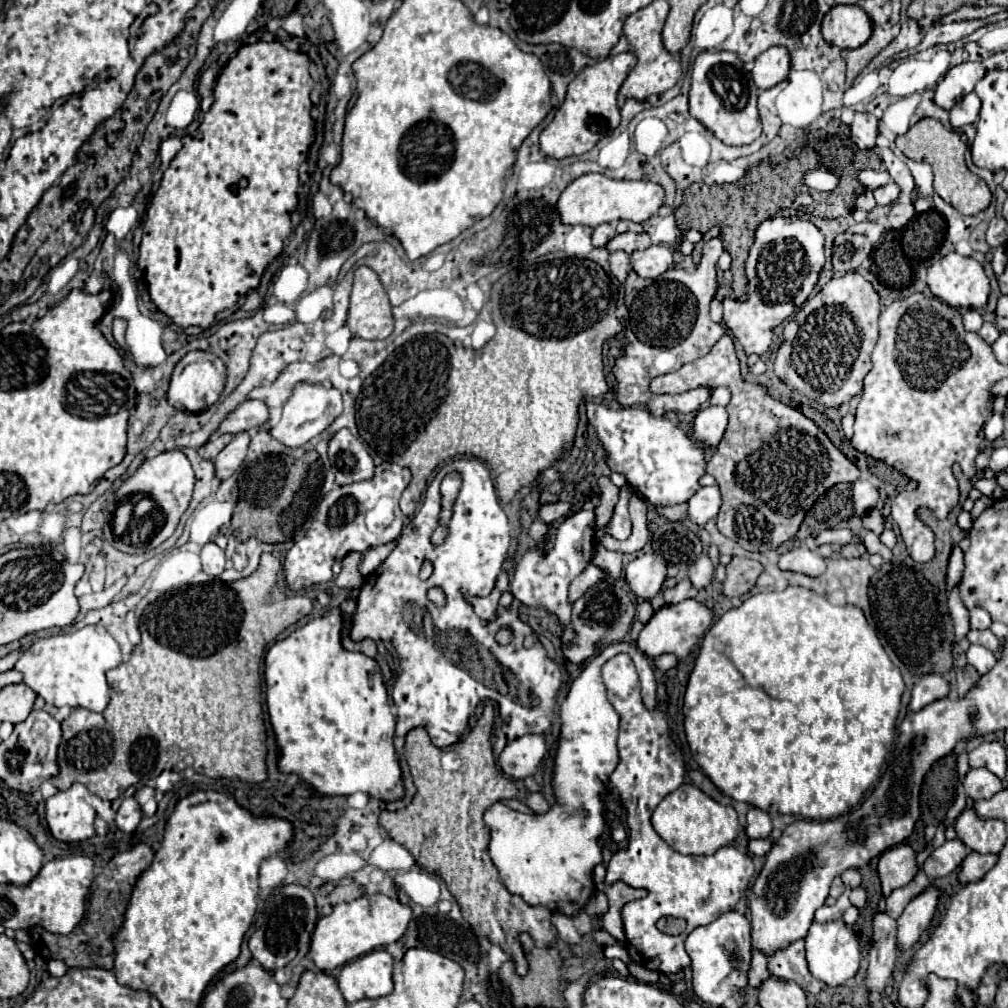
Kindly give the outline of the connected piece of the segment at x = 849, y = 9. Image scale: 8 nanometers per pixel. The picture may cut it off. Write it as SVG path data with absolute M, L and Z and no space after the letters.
M837 5L825 15L821 33L835 47L855 49L869 41L873 21L859 5Z

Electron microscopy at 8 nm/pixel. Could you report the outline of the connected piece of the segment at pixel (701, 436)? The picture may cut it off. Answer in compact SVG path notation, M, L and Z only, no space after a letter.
M723 405L703 407L693 421L693 435L707 447L715 447L727 427L727 409Z

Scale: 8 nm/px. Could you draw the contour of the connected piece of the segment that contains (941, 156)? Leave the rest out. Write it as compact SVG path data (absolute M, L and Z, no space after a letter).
M921 119L905 135L897 137L895 143L897 143L897 149L905 157L909 157L913 161L925 161L925 163L929 163L933 167L935 193L943 201L953 205L959 213L977 215L977 213L981 213L981 211L985 211L989 207L991 191L989 191L987 183L967 169L965 153L969 149L969 145L963 133L947 131L941 125L941 121L937 121L937 119Z

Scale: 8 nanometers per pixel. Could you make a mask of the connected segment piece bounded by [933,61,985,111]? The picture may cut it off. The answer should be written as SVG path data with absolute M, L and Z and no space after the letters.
M981 61L961 63L951 67L945 79L937 85L933 101L949 111L957 101L961 101L967 93L975 89L975 85L983 79L983 75L985 75L985 65Z

